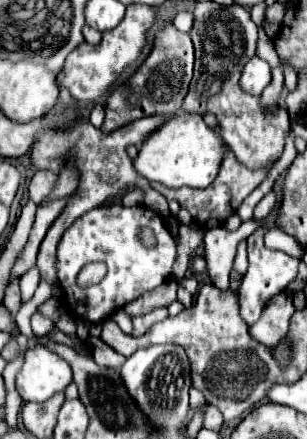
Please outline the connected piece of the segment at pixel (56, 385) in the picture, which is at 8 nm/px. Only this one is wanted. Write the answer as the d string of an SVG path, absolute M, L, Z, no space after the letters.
M34 346L26 352L26 362L16 376L16 390L22 402L46 402L56 392L64 392L70 382L70 364L58 354Z

